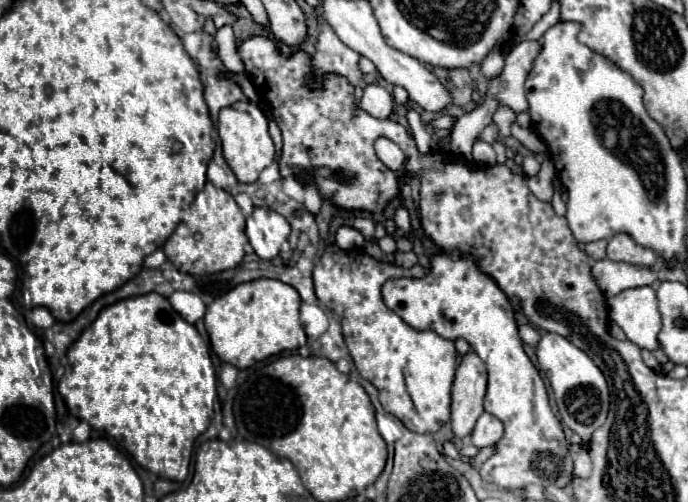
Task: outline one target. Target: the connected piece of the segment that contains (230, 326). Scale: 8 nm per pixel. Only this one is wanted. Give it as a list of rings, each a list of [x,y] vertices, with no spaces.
[[[256,279],[234,287],[214,299],[206,309],[204,325],[210,335],[212,352],[236,369],[248,369],[256,361],[304,347],[306,333],[298,317],[300,303],[298,291],[276,279]]]

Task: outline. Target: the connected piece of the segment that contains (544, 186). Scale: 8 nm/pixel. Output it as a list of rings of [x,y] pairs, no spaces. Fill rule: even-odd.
[[[546,158],[542,162],[538,175],[528,177],[530,191],[542,201],[550,201],[552,199],[552,179],[554,179],[554,175],[556,175],[554,163],[552,159]]]

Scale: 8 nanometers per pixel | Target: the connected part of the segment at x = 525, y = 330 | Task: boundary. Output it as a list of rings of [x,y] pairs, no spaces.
[[[520,325],[520,327],[518,327],[518,335],[520,335],[520,339],[522,339],[524,343],[528,343],[528,345],[532,345],[532,347],[536,347],[536,343],[538,343],[538,339],[540,339],[540,333],[538,333],[532,325]]]

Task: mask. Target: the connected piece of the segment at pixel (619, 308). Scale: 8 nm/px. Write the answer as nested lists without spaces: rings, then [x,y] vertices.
[[[650,285],[624,289],[618,295],[610,297],[608,315],[638,347],[650,351],[658,347],[656,337],[662,321],[656,305],[656,291]]]

